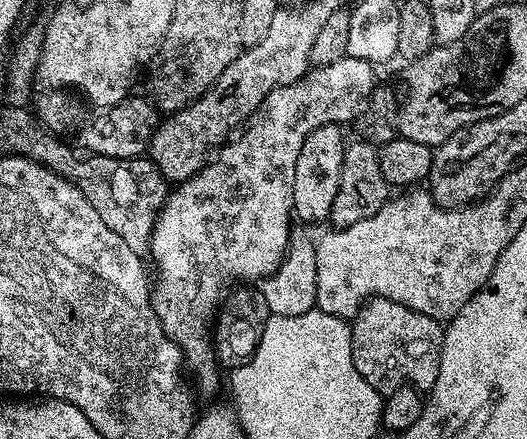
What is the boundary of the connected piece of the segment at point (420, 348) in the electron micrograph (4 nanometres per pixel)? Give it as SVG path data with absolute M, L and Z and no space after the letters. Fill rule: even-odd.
M387 297L367 298L350 322L353 364L364 380L383 396L404 385L426 392L439 375L444 334L445 327L437 318Z

